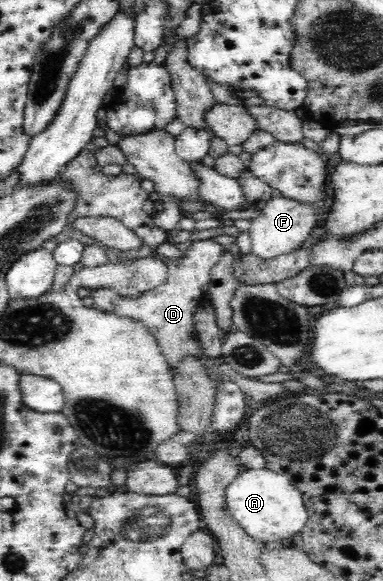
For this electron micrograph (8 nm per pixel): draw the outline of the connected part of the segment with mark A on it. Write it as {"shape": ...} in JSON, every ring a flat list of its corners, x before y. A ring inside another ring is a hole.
{"shape":[[247,469,226,487,226,502,238,525,258,543,284,541,288,543,293,535,301,533,308,520,307,508,301,490,292,484,291,478,269,469]]}

